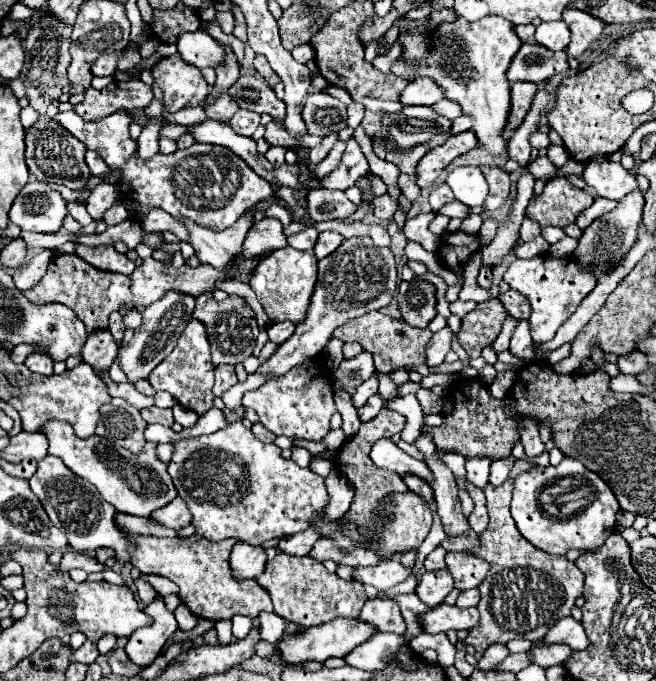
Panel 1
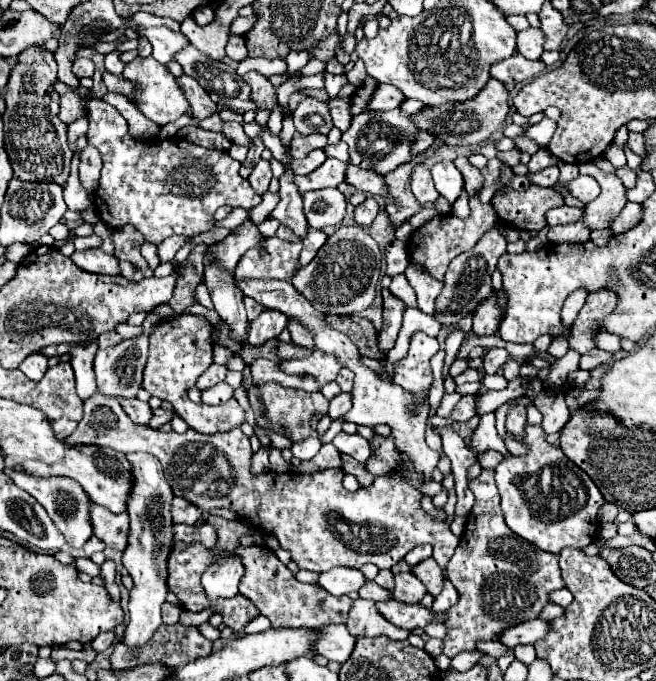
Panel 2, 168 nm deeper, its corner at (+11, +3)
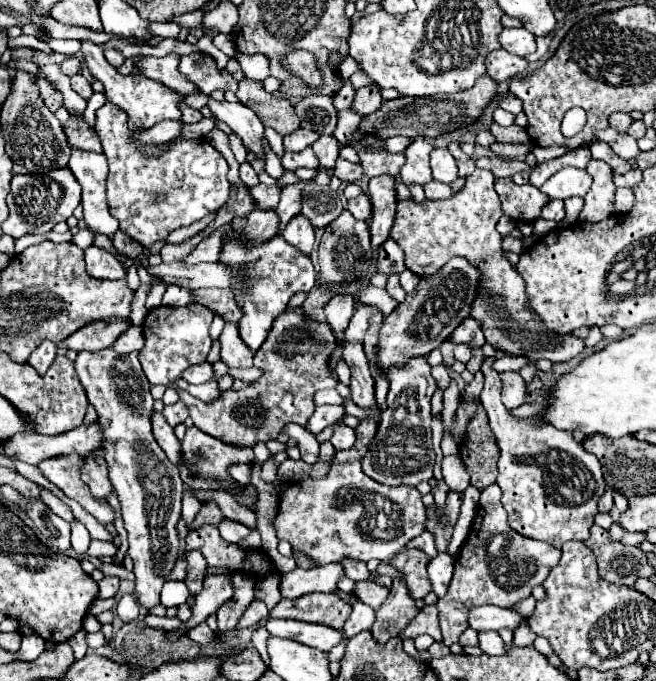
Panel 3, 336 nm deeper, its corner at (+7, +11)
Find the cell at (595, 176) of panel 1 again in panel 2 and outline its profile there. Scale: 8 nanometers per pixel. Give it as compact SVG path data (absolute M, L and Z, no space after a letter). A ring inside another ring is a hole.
M579 175L577 179L573 179L573 181L569 183L569 191L571 191L577 199L581 199L583 203L591 203L591 201L599 195L601 187L597 187L597 181L595 181L593 177L589 177L589 175Z

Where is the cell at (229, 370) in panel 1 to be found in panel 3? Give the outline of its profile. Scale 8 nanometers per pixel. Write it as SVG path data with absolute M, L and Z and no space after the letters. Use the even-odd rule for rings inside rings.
M199 363L199 365L193 365L193 367L187 367L187 371L181 373L181 379L185 379L187 383L191 385L199 385L199 383L205 383L213 377L213 367L209 363Z

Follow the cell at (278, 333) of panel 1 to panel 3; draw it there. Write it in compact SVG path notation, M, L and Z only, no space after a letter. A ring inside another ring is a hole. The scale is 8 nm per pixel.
M233 225L231 231L233 233L223 231L219 263L233 269L237 267L237 273L243 277L241 287L233 287L235 301L243 311L243 317L239 319L239 335L251 351L257 351L267 339L273 319L285 311L289 299L299 291L311 291L311 287L315 285L315 269L309 255L297 251L281 237L273 237L261 245L249 247L245 231L237 231L237 227Z

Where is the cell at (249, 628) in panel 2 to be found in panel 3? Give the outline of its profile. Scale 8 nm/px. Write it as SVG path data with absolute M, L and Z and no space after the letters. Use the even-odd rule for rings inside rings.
M267 619L267 631L275 637L285 637L307 647L315 647L319 651L329 651L343 639L343 633L331 629L327 625L305 623L305 621L291 621L291 619Z

